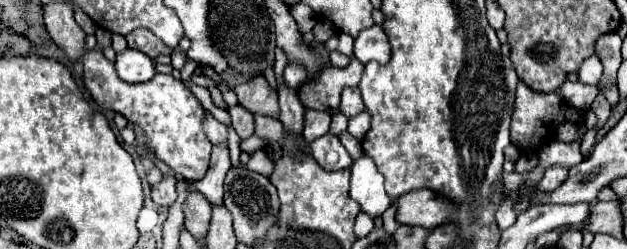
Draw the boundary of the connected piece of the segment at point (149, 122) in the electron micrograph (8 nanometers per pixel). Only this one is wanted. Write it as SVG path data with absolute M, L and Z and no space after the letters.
M89 50L83 56L83 66L85 86L101 108L115 110L127 116L127 120L139 124L147 134L157 158L163 160L171 170L175 170L177 176L185 180L203 178L211 158L211 144L207 142L207 136L203 132L205 108L183 84L183 80L165 74L155 74L149 82L125 84L123 80L119 80L113 62L109 62L101 50Z

